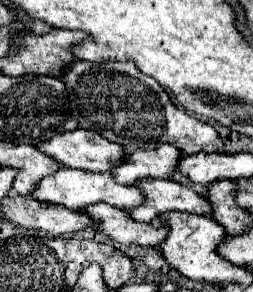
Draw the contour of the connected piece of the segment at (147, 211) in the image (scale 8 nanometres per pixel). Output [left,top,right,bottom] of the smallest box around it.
[129,180,213,222]

